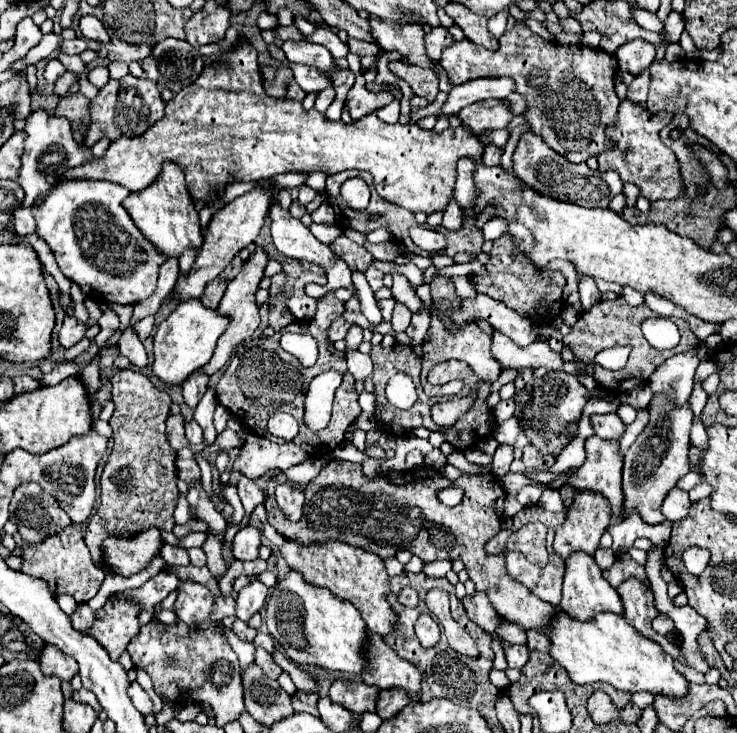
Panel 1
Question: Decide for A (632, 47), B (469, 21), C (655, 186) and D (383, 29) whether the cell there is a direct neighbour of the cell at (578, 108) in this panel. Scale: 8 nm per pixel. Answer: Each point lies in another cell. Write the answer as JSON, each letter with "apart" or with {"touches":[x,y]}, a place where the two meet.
{"A":{"touches":[617,61]},"B":{"touches":[482,45]},"C":{"touches":[608,135]},"D":{"touches":[441,67]}}

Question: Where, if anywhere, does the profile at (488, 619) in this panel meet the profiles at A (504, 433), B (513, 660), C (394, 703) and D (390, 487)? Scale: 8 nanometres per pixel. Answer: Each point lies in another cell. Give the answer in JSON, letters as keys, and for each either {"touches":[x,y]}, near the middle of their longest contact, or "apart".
{"A":"apart","B":"apart","C":"apart","D":{"touches":[490,603]}}

